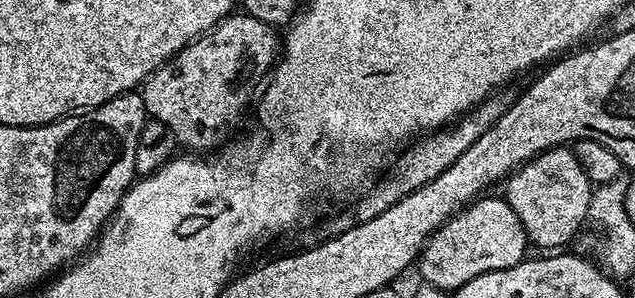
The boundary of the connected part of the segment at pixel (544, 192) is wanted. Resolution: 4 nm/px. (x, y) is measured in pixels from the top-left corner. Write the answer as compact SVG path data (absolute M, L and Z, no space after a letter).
M574 149L547 150L530 158L514 174L506 179L505 197L509 208L517 212L517 220L527 233L528 243L544 246L544 251L555 252L566 242L575 238L575 233L588 221L589 202L593 183L585 176L581 164L577 164Z

